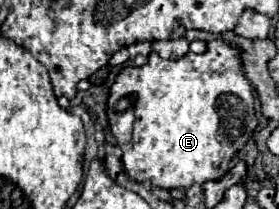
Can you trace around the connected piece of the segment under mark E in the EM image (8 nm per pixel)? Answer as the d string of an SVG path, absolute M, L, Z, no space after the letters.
M223 40L207 44L205 54L187 52L179 60L163 60L151 52L149 62L141 68L125 68L111 86L107 116L111 132L123 150L125 172L137 180L151 180L153 186L191 188L193 184L205 184L207 180L219 180L229 170L229 160L247 144L251 138L257 118L253 106L253 88L245 78L237 50Z

